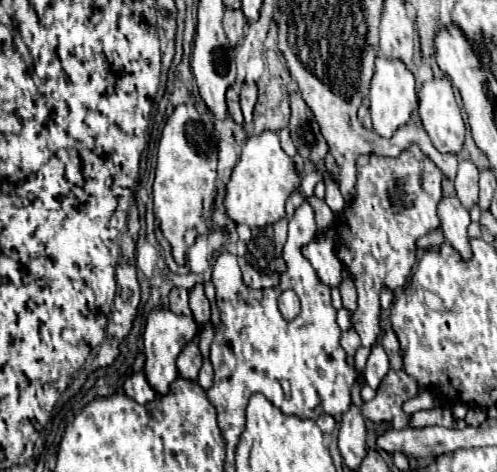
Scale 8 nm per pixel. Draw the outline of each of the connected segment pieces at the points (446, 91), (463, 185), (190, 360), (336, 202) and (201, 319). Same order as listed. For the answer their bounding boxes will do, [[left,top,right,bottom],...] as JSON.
[[418,77,466,155],[454,161,478,209],[176,341,202,381],[324,180,347,214],[190,283,210,325]]

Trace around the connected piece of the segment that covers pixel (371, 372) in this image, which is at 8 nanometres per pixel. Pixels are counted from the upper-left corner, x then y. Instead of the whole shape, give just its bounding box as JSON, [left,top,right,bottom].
[364,345,390,389]

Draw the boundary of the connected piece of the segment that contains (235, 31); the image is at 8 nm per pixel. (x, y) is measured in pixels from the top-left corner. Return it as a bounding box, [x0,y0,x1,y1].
[224,9,244,45]

